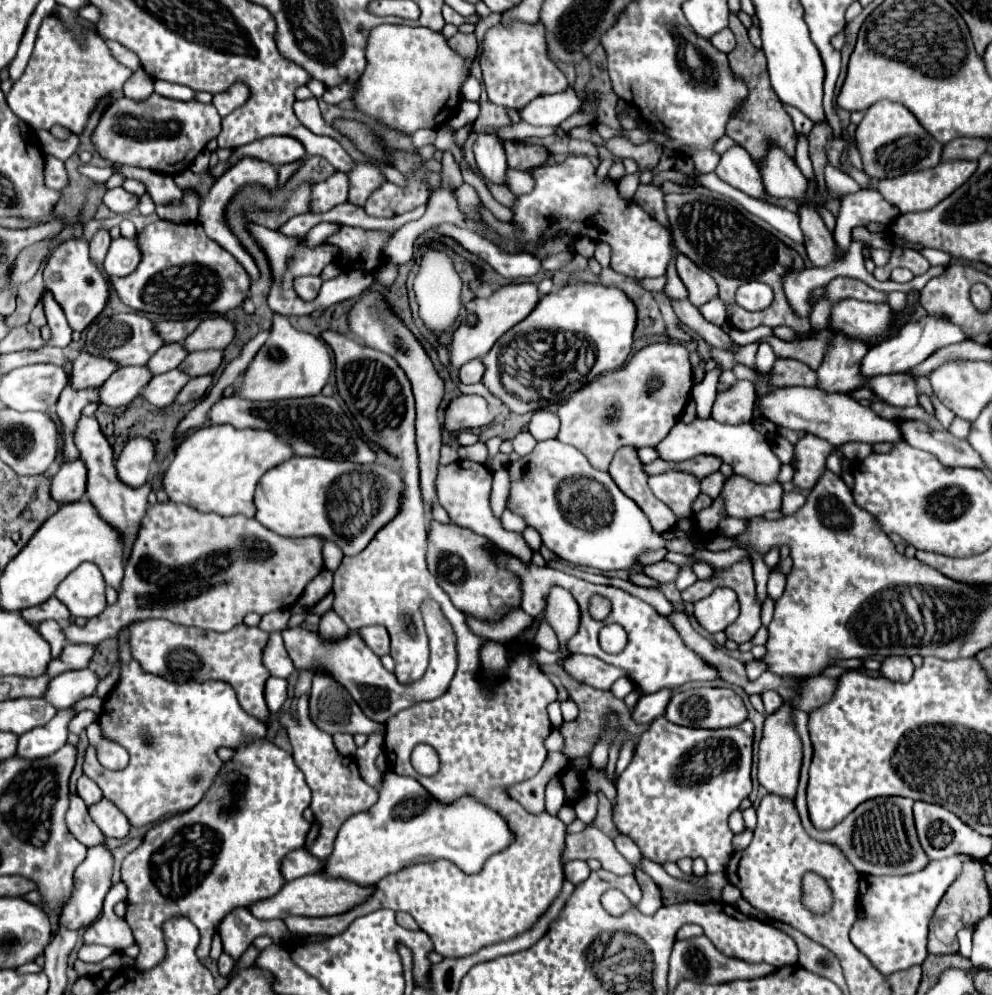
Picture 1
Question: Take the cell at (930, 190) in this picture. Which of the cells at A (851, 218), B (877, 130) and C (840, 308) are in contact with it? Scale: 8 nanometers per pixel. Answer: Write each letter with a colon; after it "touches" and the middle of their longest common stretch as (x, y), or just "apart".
A: touches (888, 201)
B: touches (911, 171)
C: apart

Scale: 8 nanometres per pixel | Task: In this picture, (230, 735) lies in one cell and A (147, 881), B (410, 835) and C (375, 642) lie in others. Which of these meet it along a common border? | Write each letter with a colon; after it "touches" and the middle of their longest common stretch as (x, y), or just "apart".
A: touches (197, 803)
B: apart
C: apart

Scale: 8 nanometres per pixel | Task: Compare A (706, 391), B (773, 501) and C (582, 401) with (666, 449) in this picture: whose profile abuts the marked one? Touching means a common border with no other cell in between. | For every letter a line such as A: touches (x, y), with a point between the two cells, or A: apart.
A: touches (703, 418)
B: touches (753, 481)
C: touches (667, 433)

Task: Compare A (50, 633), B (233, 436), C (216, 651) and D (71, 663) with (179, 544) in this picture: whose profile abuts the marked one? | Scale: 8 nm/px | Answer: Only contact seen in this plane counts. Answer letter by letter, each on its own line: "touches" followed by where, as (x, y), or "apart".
A: touches (64, 634)
B: touches (210, 511)
C: touches (185, 625)
D: touches (82, 643)

